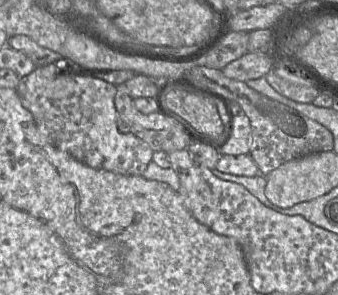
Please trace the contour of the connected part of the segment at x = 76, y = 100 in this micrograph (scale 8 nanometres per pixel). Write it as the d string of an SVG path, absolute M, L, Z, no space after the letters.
M56 63L35 68L20 78L17 94L23 107L31 112L41 135L54 147L68 153L81 163L121 175L142 176L152 160L154 151L142 139L131 133L122 133L118 128L114 104L117 87L95 78L93 71L69 71L57 74Z

